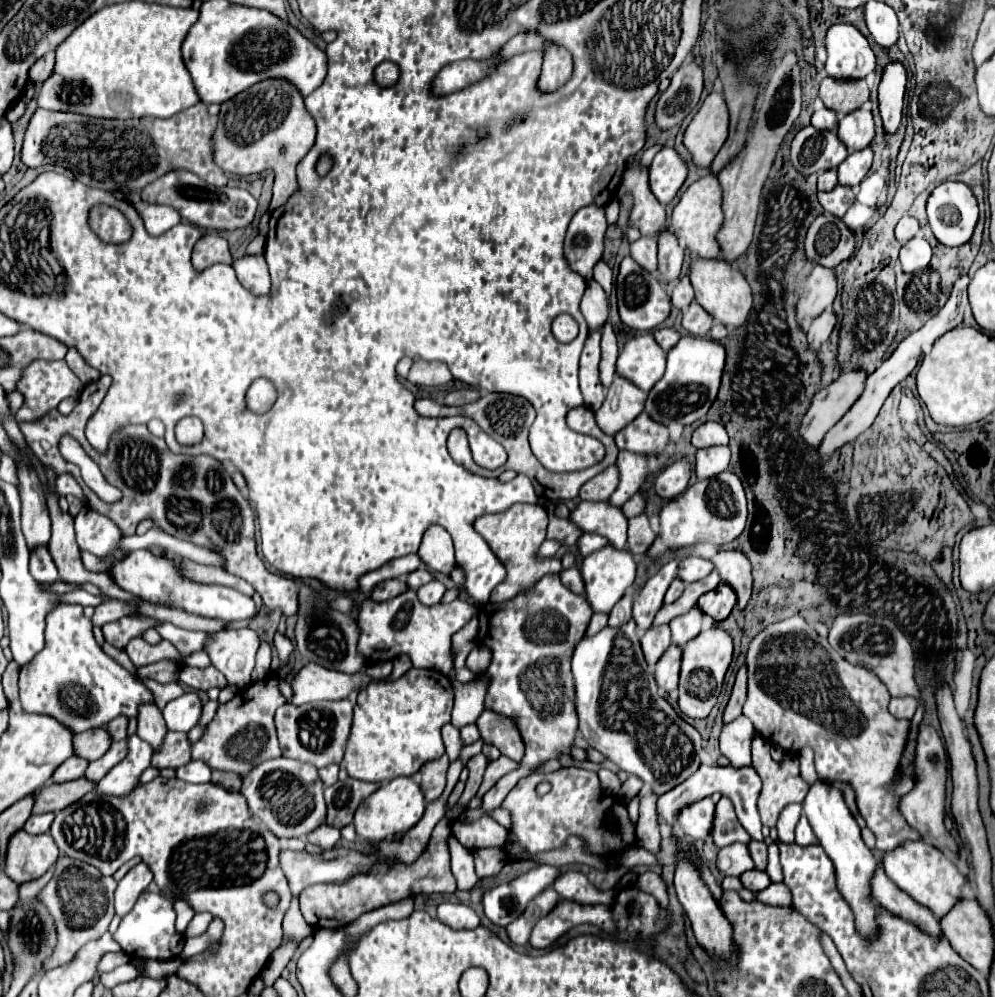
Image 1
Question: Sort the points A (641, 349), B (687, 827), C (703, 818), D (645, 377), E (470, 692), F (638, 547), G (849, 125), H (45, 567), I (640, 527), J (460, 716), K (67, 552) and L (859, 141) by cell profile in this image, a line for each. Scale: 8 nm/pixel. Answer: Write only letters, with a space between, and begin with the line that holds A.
A D
B C
E J
F I
G L
H
K

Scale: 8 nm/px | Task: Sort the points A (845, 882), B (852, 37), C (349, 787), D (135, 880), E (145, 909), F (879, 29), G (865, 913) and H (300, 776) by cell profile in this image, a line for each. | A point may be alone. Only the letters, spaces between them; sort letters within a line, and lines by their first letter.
A G
B
C
D
E
F
H

